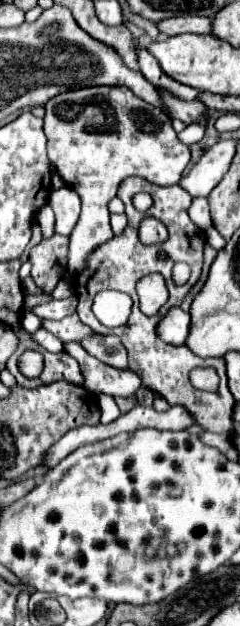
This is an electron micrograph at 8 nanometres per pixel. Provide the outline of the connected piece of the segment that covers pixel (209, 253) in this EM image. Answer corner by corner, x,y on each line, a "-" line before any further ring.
206,243
206,247
204,247
204,267
202,267
202,275
200,275
200,283
192,289
192,293
194,291
198,291
200,289
200,285
202,285
202,281
206,279
206,275
208,275
208,269
210,269
210,265
212,265
212,261
214,261
214,257
216,257
216,249
210,245
210,243

